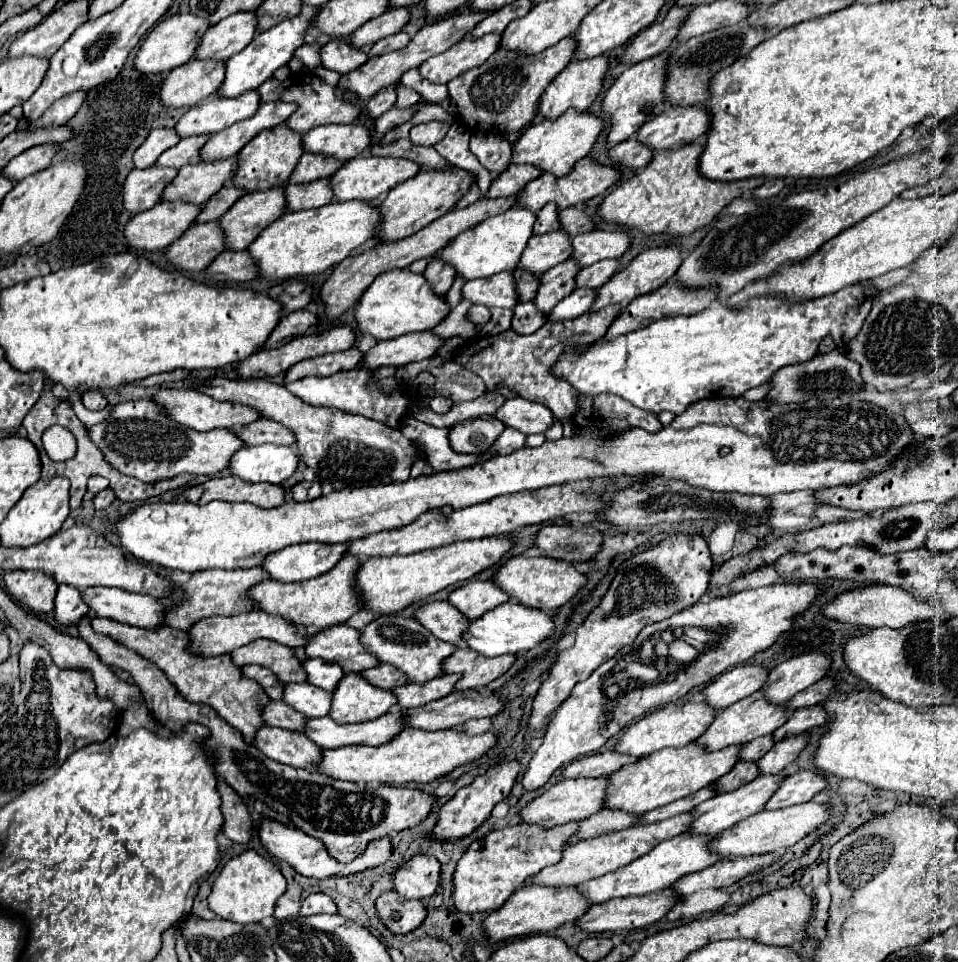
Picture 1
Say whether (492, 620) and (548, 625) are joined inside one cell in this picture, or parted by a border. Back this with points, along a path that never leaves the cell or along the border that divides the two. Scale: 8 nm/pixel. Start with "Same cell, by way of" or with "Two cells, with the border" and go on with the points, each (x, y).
Same cell, by way of (521, 632)

